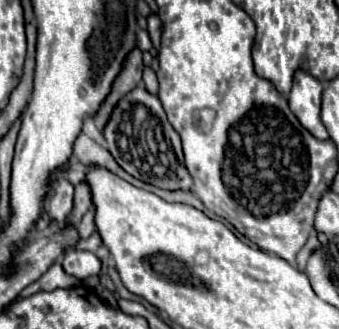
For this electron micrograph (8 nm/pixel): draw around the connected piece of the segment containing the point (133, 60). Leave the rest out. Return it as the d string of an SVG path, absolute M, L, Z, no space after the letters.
M134 46L132 52L130 52L130 56L126 56L126 64L122 64L122 72L118 72L118 76L116 76L116 80L112 84L110 94L106 96L106 100L102 102L100 110L96 112L96 126L100 130L104 128L104 124L106 124L108 116L110 116L112 108L116 106L116 102L126 92L130 92L134 86L142 84L142 68L144 68L144 64L142 64L142 52L140 52L138 46Z

